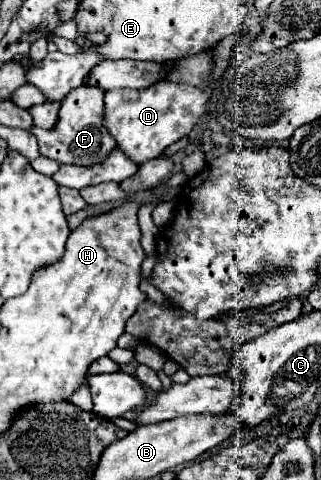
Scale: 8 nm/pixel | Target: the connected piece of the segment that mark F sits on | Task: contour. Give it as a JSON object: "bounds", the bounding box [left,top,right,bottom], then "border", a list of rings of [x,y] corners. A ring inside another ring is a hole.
{"bounds":[29,86,115,166],"border":[[[79,86],[63,98],[59,108],[59,122],[55,122],[55,130],[43,130],[33,126],[29,132],[39,142],[39,152],[53,158],[59,164],[81,164],[89,166],[105,160],[105,156],[115,148],[115,140],[107,134],[103,126],[103,90],[91,86]]]}

